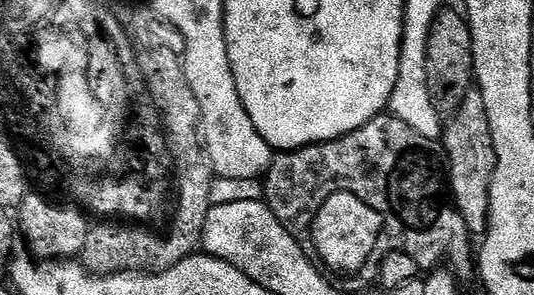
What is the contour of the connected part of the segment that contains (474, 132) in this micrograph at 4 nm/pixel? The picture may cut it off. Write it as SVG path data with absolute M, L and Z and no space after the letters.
M471 84L468 90L463 89L465 88L456 89L446 99L447 107L442 107L441 150L445 155L445 178L449 183L450 197L461 212L471 235L479 236L487 228L487 205L491 176L495 170L495 149L489 128L489 116L485 112L485 100L478 85Z

